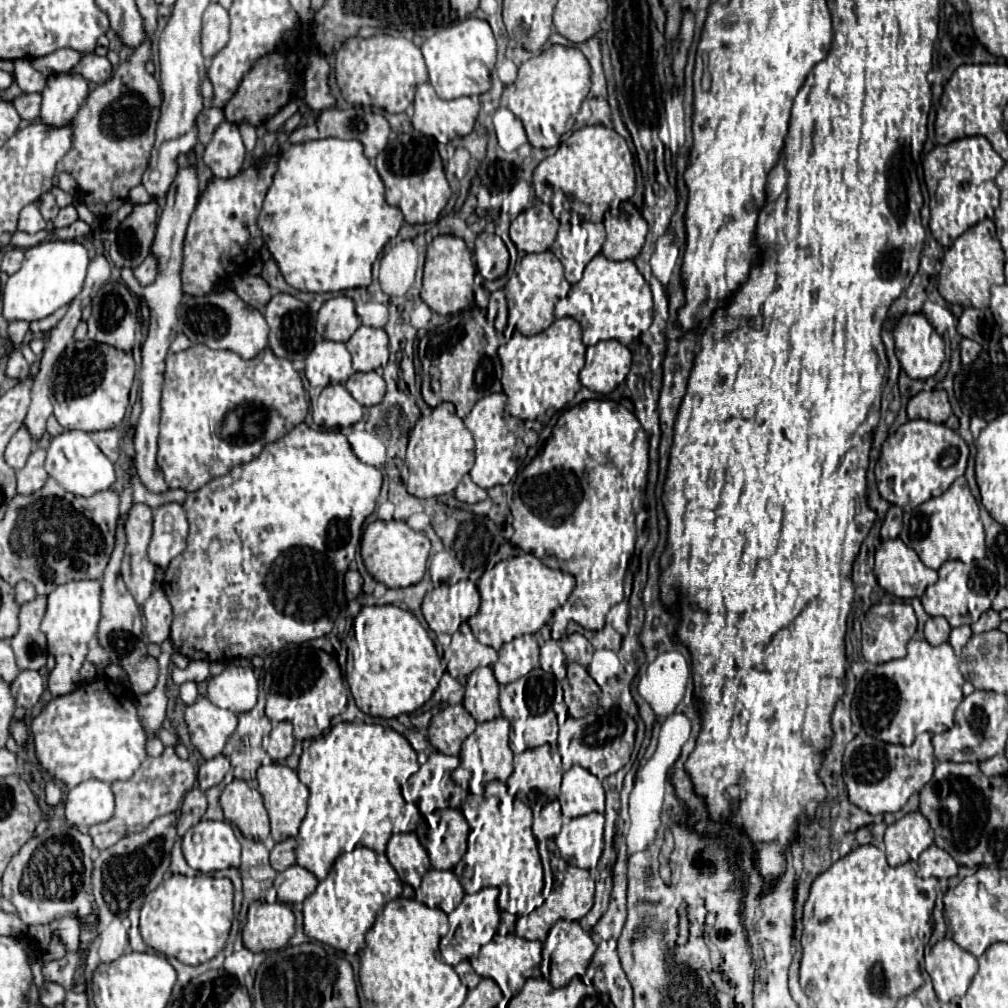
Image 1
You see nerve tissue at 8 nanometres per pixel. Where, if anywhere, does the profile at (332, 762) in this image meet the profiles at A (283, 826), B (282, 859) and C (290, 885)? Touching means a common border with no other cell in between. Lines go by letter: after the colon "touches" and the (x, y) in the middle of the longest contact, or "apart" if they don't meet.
A: touches (307, 800)
B: touches (294, 850)
C: touches (308, 870)

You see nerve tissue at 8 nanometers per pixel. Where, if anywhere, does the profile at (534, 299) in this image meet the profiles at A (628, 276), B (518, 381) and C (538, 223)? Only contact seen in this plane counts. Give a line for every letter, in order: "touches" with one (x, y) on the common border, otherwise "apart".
A: touches (561, 299)
B: touches (536, 333)
C: touches (536, 252)

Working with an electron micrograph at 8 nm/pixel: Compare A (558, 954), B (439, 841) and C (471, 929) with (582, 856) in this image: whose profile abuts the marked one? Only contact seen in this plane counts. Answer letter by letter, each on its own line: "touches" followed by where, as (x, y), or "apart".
A: apart
B: apart
C: apart

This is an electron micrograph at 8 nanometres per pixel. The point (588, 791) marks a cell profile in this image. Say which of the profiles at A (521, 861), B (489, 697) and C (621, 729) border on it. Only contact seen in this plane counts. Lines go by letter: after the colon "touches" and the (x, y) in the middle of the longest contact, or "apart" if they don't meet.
A: apart
B: apart
C: touches (585, 769)

